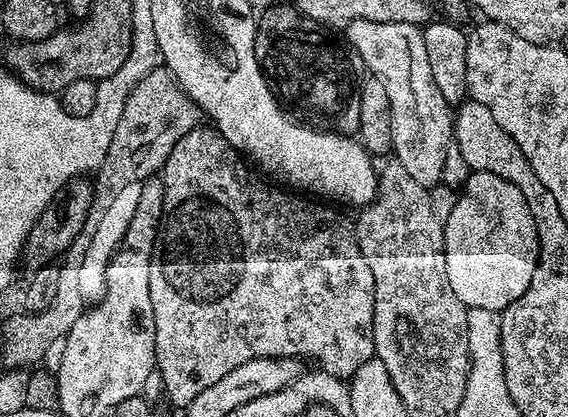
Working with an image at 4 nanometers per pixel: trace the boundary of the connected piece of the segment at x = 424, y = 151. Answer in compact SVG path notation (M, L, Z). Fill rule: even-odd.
M360 19L359 21L351 21L351 25L347 28L344 28L343 31L344 38L348 39L349 43L353 48L357 50L359 53L359 57L363 57L363 61L365 62L365 70L368 72L370 76L374 79L378 79L379 81L383 81L383 85L387 89L388 95L391 97L391 141L393 142L392 154L395 156L396 162L399 162L403 165L403 169L407 169L407 173L411 173L411 177L415 177L415 181L419 181L419 185L423 185L424 187L428 187L430 189L436 188L435 185L440 181L441 178L445 175L445 166L449 163L449 151L451 155L451 148L454 146L453 141L453 117L454 112L451 110L451 105L447 100L443 97L443 93L439 93L439 88L435 86L435 81L431 78L431 64L427 61L427 45L423 45L423 30L421 27L416 27L415 25L403 25L402 23L384 23L383 21L363 21Z

